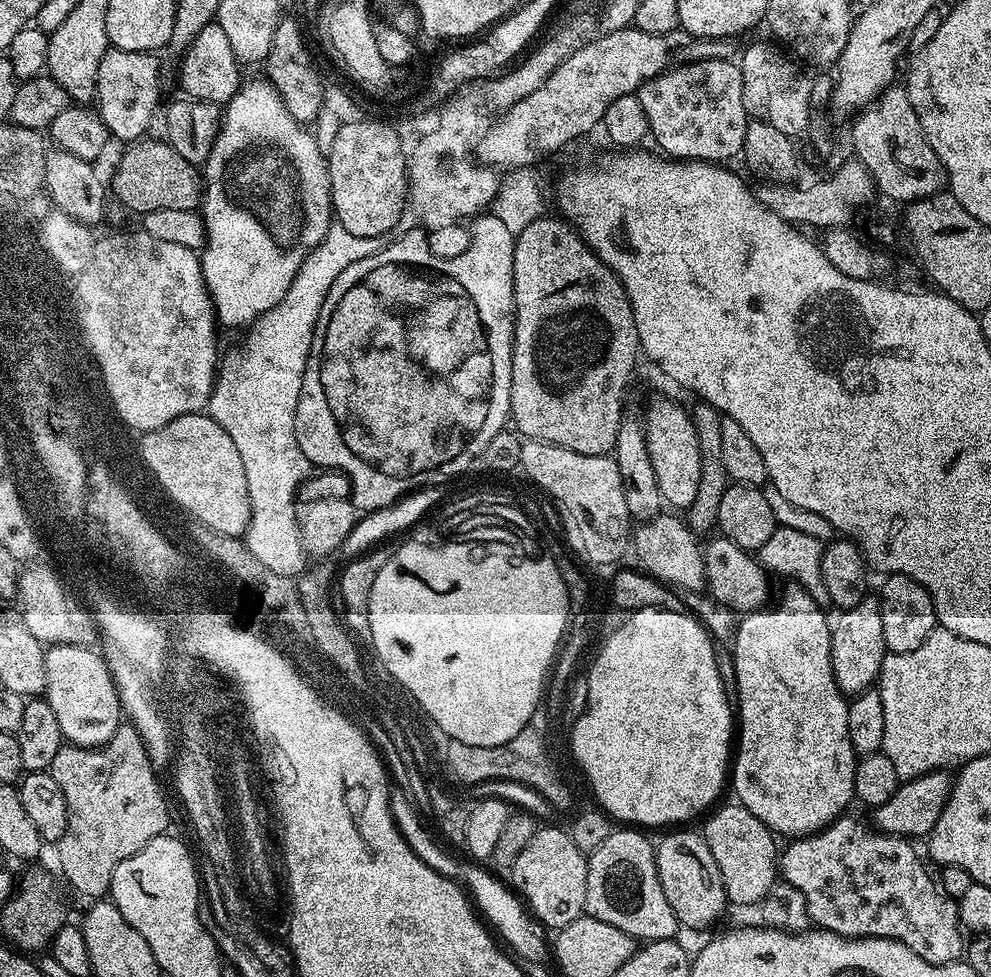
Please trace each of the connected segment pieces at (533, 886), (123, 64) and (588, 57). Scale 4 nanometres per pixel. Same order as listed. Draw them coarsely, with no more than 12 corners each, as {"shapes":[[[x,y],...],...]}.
{"shapes":[[[537,827],[511,887],[545,929],[585,915],[588,856]],[[109,47],[95,107],[111,135],[136,142],[157,119],[160,64]],[[603,32],[484,129],[511,170],[586,135],[614,98],[680,64],[732,60],[732,38]]]}

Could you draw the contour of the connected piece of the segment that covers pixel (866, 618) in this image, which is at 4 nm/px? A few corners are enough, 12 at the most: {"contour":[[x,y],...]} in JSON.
{"contour":[[879,599],[831,621],[830,658],[845,694],[879,681],[886,655]]}

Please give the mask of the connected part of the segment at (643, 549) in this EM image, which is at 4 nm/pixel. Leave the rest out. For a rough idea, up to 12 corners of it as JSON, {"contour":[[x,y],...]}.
{"contour":[[683,519],[643,521],[639,567],[673,589],[701,591],[704,549]]}

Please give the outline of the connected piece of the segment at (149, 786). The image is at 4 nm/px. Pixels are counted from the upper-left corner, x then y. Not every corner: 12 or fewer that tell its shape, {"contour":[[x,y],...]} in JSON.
{"contour":[[132,725],[100,748],[60,745],[59,875],[109,895],[165,835],[161,778]]}

